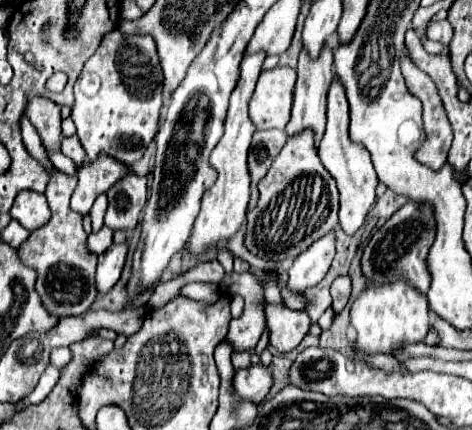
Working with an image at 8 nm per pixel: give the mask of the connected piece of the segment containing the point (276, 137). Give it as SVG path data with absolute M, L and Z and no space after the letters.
M269 129L269 131L257 131L253 135L253 143L249 149L249 173L251 173L251 203L249 209L257 205L257 181L265 177L269 165L285 145L287 135L285 131L279 129Z

